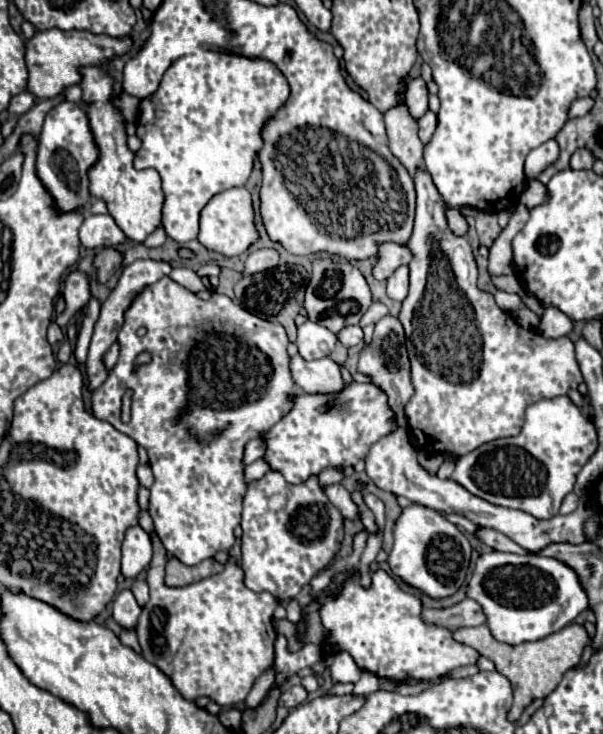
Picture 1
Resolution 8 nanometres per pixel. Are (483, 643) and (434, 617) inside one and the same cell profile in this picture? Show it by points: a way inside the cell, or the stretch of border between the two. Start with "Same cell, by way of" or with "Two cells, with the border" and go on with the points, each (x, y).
Two cells, with the border (452, 633), (454, 633), (456, 630), (459, 630), (460, 628), (481, 626), (482, 624), (486, 623)

